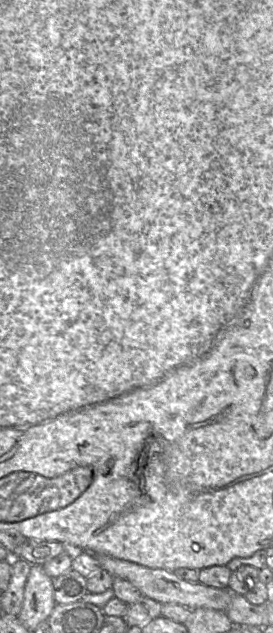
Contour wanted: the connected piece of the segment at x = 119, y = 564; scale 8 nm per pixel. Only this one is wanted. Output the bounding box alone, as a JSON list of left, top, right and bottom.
[94,554,231,611]

